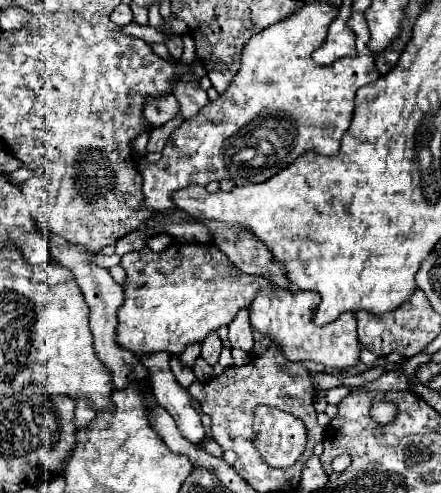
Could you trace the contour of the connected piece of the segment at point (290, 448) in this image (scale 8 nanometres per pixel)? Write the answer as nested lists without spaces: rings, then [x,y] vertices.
[[[258,406],[254,414],[254,446],[272,468],[290,468],[306,446],[306,426],[300,418],[274,406]]]

